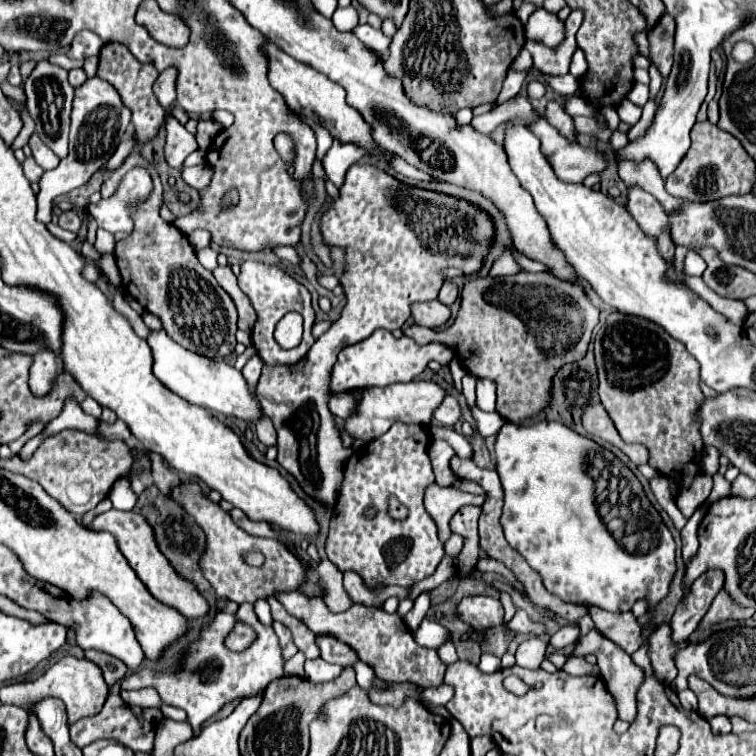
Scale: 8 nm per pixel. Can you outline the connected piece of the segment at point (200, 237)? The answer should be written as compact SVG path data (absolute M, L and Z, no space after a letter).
M197 229L188 236L188 239L194 249L199 251L210 246L211 234L206 230Z

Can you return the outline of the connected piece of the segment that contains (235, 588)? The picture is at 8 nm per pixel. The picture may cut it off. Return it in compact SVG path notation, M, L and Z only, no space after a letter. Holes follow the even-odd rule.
M184 481L172 487L170 497L182 505L182 509L196 521L196 525L206 533L206 549L198 561L204 577L214 587L218 597L232 599L236 603L254 603L256 599L266 599L276 591L296 591L300 583L304 583L306 567L304 563L280 541L254 537L242 531L220 505L212 503L204 493L198 481ZM242 551L260 551L266 555L266 563L262 567L250 567L242 559Z

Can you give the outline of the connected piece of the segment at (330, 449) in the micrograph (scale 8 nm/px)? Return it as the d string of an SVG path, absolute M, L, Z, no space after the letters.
M354 163L354 165L346 171L344 183L342 183L342 187L338 189L338 193L340 193L340 195L338 195L336 199L332 199L332 201L328 203L326 211L322 213L322 219L320 219L320 233L322 233L324 245L328 245L328 247L344 247L344 249L346 249L346 261L344 261L344 273L342 273L342 277L340 277L340 285L344 287L344 293L346 293L346 301L348 301L348 303L346 303L346 307L342 309L340 319L314 343L314 347L306 353L306 357L304 357L302 361L298 361L298 363L294 363L294 365L272 365L272 367L270 367L270 365L264 365L262 375L260 375L260 379L258 379L258 383L256 383L256 389L254 389L256 399L258 399L260 405L264 407L264 415L272 419L272 423L274 423L274 427L276 427L276 431L278 431L278 463L280 463L290 475L294 475L294 479L300 483L300 487L304 489L306 495L314 497L316 501L320 501L320 503L326 505L328 509L332 509L332 507L336 505L336 497L338 497L340 485L342 485L342 481L344 481L344 463L346 463L348 457L352 455L352 449L344 449L342 437L340 437L340 429L336 427L334 415L332 415L330 409L328 409L328 401L330 401L330 397L332 397L332 391L330 391L330 377L332 377L332 367L334 367L334 361L336 361L338 353L340 353L346 345L364 341L366 337L370 337L370 335L372 335L376 329L380 329L380 327L382 327L382 329L388 329L388 331L400 329L400 327L410 319L410 315L412 315L412 313L410 313L412 303L418 303L418 301L432 301L432 299L438 297L438 291L440 291L442 283L446 281L446 277L442 275L444 269L460 267L466 275L476 275L476 273L480 273L482 263L484 263L488 251L492 249L492 245L494 245L494 235L496 235L496 227L494 227L492 217L490 217L486 211L482 211L478 205L474 205L474 203L470 203L470 201L466 201L466 199L456 199L456 197L452 197L452 195L438 193L438 191L408 187L408 185L400 183L398 179L394 179L392 175L384 173L382 169L378 169L378 167L374 167L374 165L358 165L358 163Z

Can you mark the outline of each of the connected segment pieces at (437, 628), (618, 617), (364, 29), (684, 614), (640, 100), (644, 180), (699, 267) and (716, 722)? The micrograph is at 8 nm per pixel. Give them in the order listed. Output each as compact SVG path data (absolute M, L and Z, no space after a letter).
M424 619L420 623L420 627L416 629L414 633L416 641L424 647L440 647L440 643L444 643L444 637L446 637L446 629L438 623L438 621L430 621L430 619Z
M584 605L584 607L592 615L594 627L598 633L606 635L606 639L614 641L626 653L634 653L636 649L640 649L642 625L634 619L634 615L630 611L610 613L610 611L604 611L596 605Z
M358 25L358 27L354 29L354 35L356 35L368 49L372 49L372 51L376 51L378 55L386 57L388 45L390 45L392 37L386 37L386 35L382 33L382 29L374 29L374 27L370 27L370 25Z
M710 569L702 573L692 585L688 597L676 607L676 613L670 621L674 643L684 643L690 633L698 627L708 607L712 605L718 591L724 587L724 573L720 569Z
M634 83L630 93L628 93L628 99L638 105L638 107L644 107L644 103L648 101L648 85L642 85L642 83Z
M618 163L618 173L628 187L640 187L654 195L668 213L678 211L684 203L664 189L664 181L660 181L660 175L656 175L656 167L652 167L652 163Z
M686 253L684 257L684 273L700 277L704 273L704 259L698 253Z
M716 715L716 717L708 719L708 723L710 723L714 735L726 735L726 733L730 733L730 729L732 729L730 719L728 719L726 715Z

